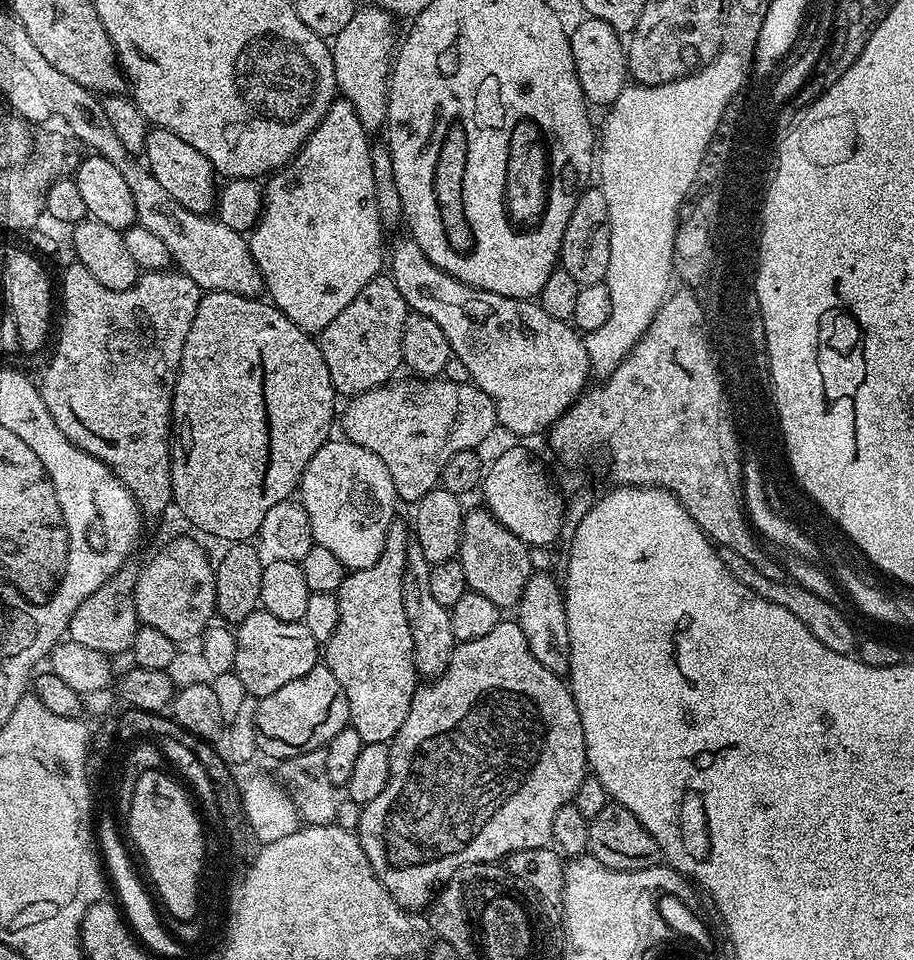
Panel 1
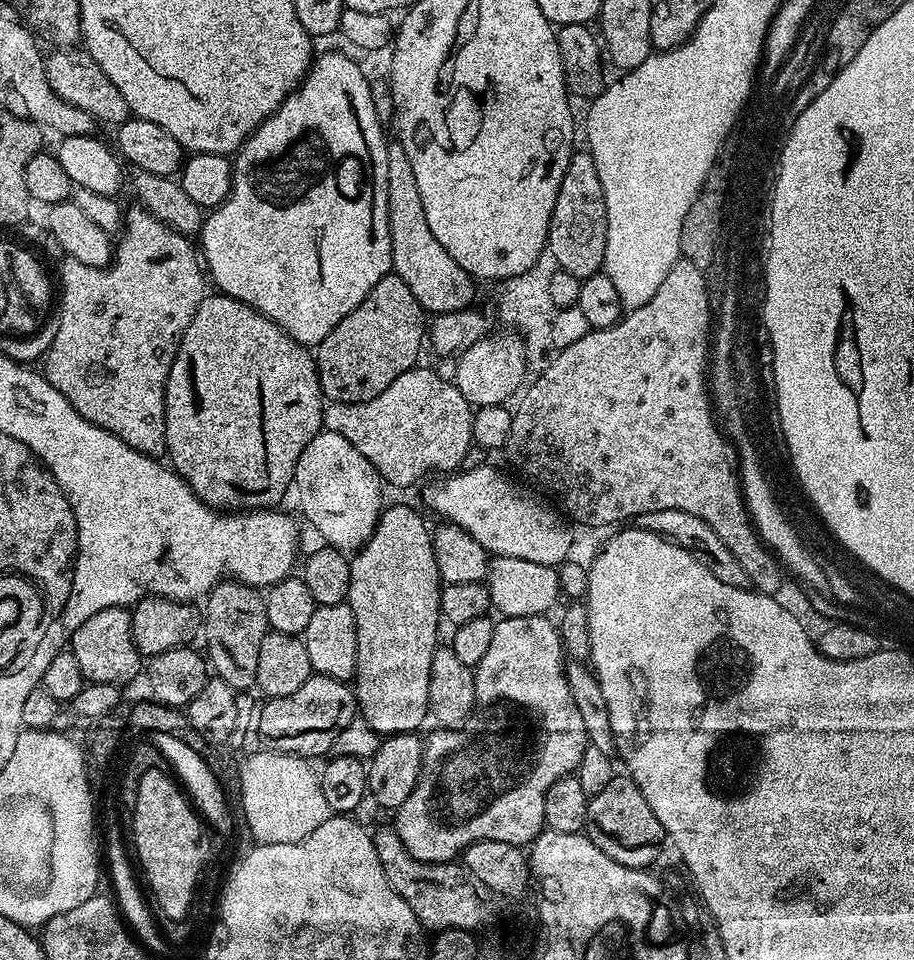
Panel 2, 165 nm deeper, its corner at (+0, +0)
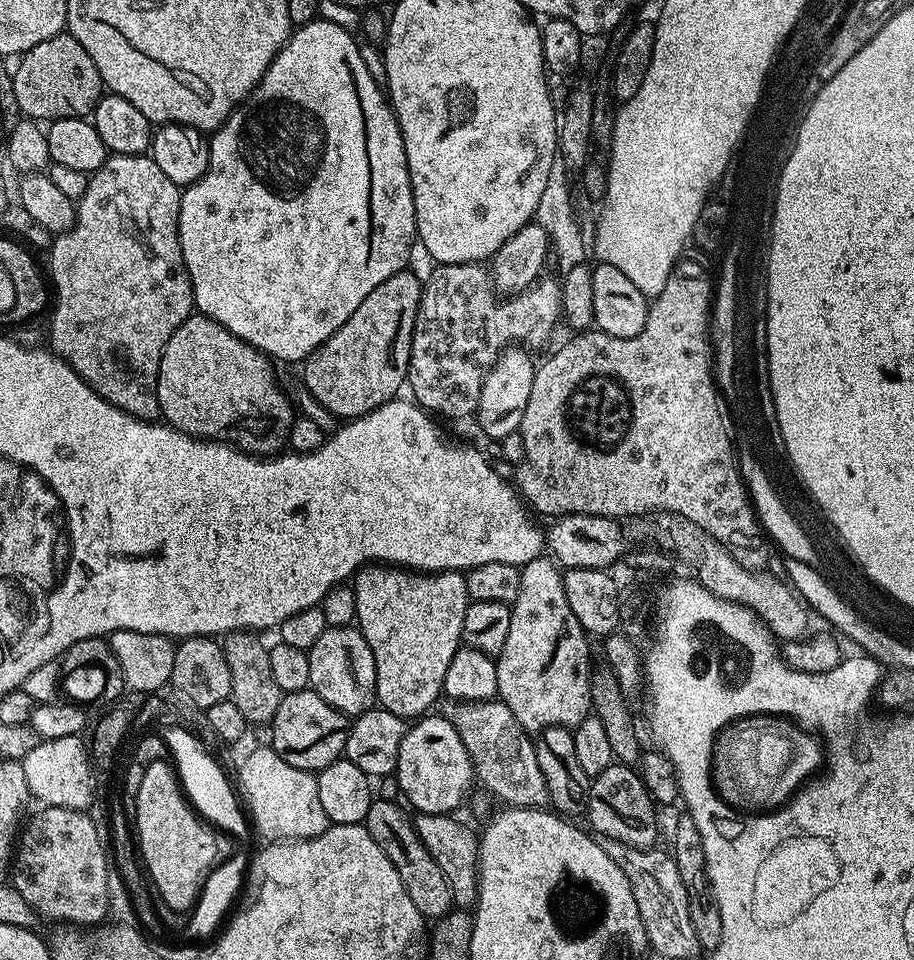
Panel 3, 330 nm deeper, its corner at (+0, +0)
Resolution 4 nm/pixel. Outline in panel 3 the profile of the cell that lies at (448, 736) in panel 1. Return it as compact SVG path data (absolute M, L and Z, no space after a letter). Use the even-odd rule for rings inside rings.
M548 558L532 560L520 568L520 589L518 590L518 598L510 605L512 610L510 631L506 633L506 642L502 646L499 656L495 657L496 677L498 678L498 686L496 687L496 690L499 699L512 711L517 725L529 734L539 734L547 728L575 729L576 725L581 724L582 721L592 712L591 684L589 681L590 665L588 666L589 637L586 635L584 628L578 622L578 618L574 614L574 610L570 610L570 602L566 602L566 592L564 590L561 569L557 567L551 559L548 559L549 561L547 559Z

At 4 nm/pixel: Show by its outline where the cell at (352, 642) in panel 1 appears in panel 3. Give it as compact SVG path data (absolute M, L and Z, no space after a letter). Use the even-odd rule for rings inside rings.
M373 563L373 568L364 566L355 573L354 591L356 593L356 619L360 632L366 638L374 654L376 671L376 699L379 707L390 710L390 714L405 718L419 718L444 692L446 670L450 658L462 644L462 618L469 604L464 572L435 572L424 570L405 570L400 566L386 566Z

